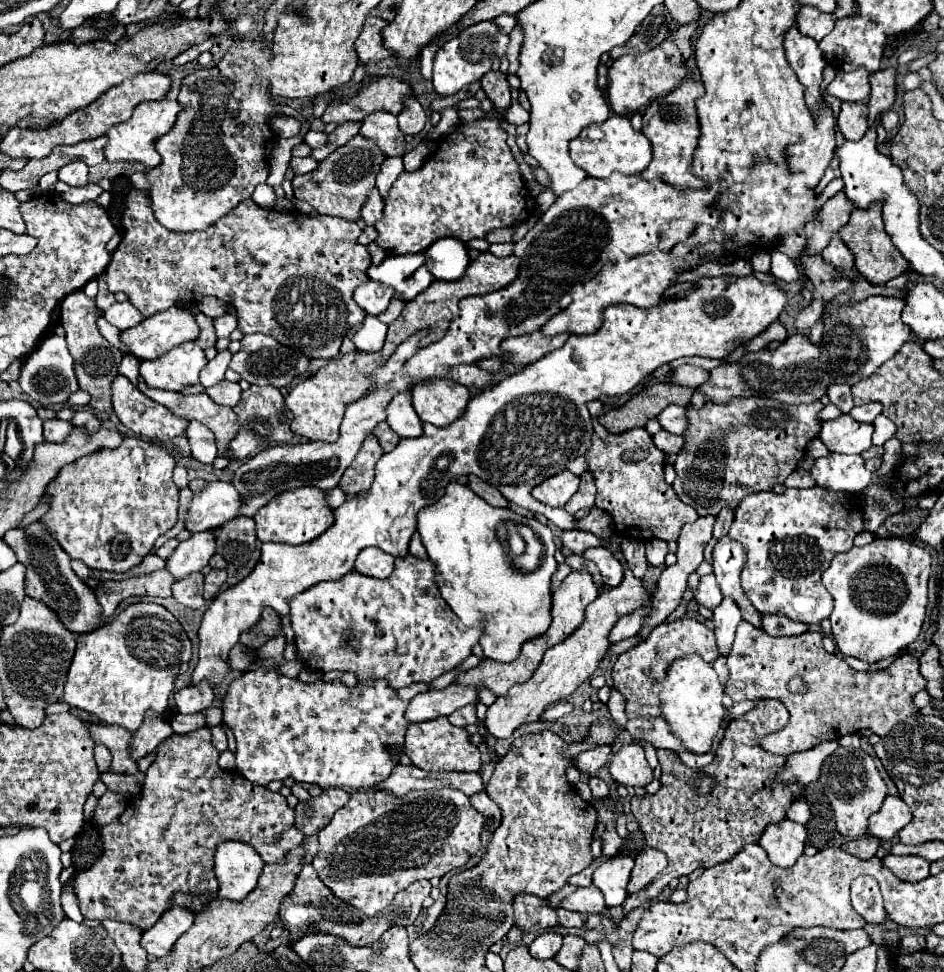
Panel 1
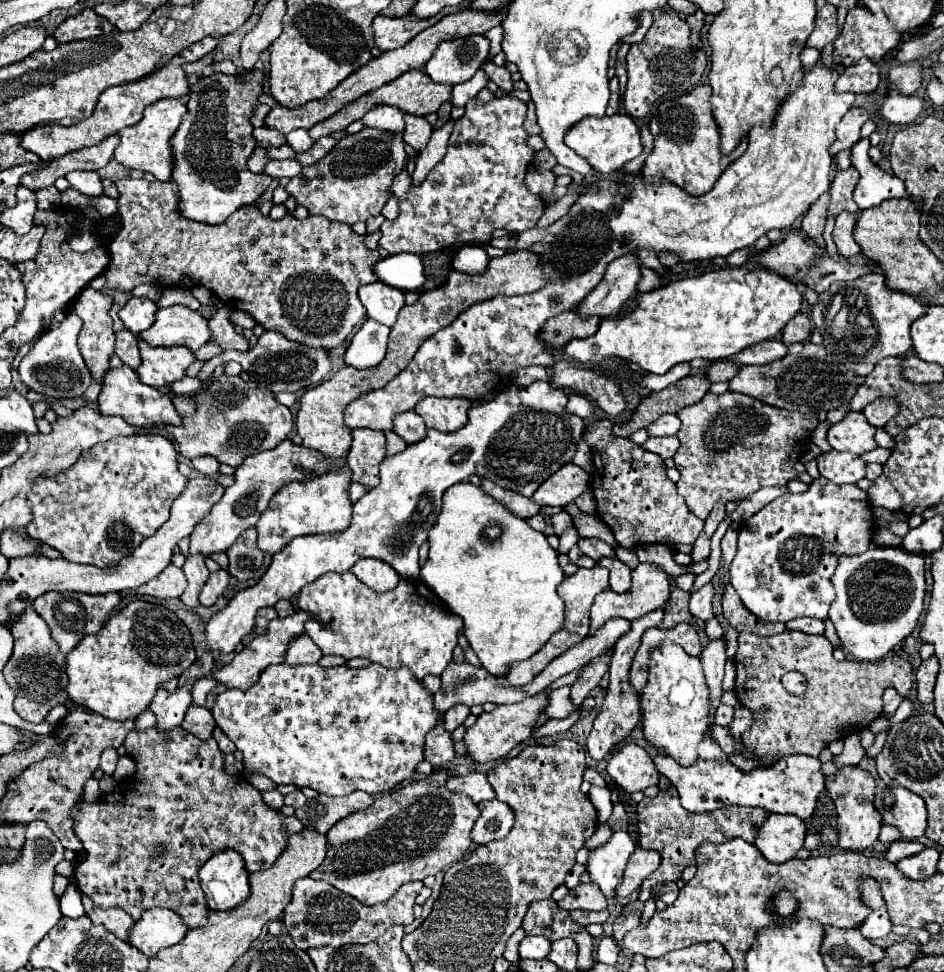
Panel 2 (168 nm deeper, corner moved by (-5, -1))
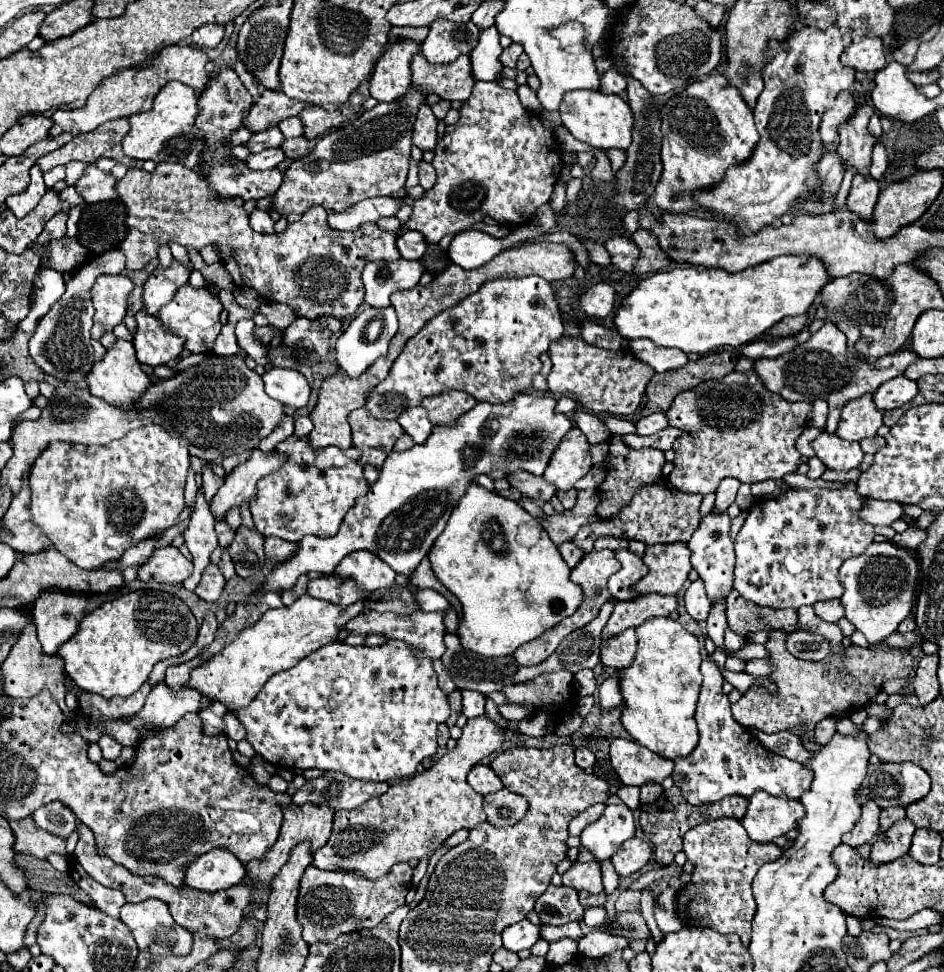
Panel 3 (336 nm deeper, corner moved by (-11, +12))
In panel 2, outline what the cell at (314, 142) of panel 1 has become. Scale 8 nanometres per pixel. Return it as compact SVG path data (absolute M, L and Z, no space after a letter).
M299 128L299 130L293 130L287 134L287 144L297 152L305 152L315 144L315 140L309 136L309 130Z

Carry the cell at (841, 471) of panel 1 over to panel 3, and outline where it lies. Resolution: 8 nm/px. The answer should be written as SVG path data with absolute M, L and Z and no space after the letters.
M823 431L811 443L811 447L815 449L815 455L821 459L821 463L833 471L849 471L859 467L859 463L863 461L863 451L859 443L845 441L827 431Z

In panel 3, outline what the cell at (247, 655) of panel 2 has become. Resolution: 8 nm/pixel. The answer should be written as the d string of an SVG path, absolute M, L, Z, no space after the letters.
M301 595L293 605L281 609L269 609L261 615L261 619L243 629L231 643L223 647L217 655L203 661L199 667L191 671L189 689L199 691L201 695L209 697L211 701L223 703L229 711L247 707L249 701L261 691L265 681L279 671L287 671L297 665L303 657L311 651L339 641L339 633L343 631L345 623L363 613L365 609L383 609L383 611L399 611L399 613L413 613L419 609L417 603L407 603L403 599L377 599L377 601L357 601L349 607L339 607L335 603L315 599L311 595Z

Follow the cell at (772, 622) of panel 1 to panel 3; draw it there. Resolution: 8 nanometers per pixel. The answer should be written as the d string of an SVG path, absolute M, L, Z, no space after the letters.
M831 599L831 601L815 603L813 609L815 609L815 613L817 613L823 621L829 621L829 623L835 623L835 621L839 621L839 619L845 615L845 611L843 611L839 599Z

